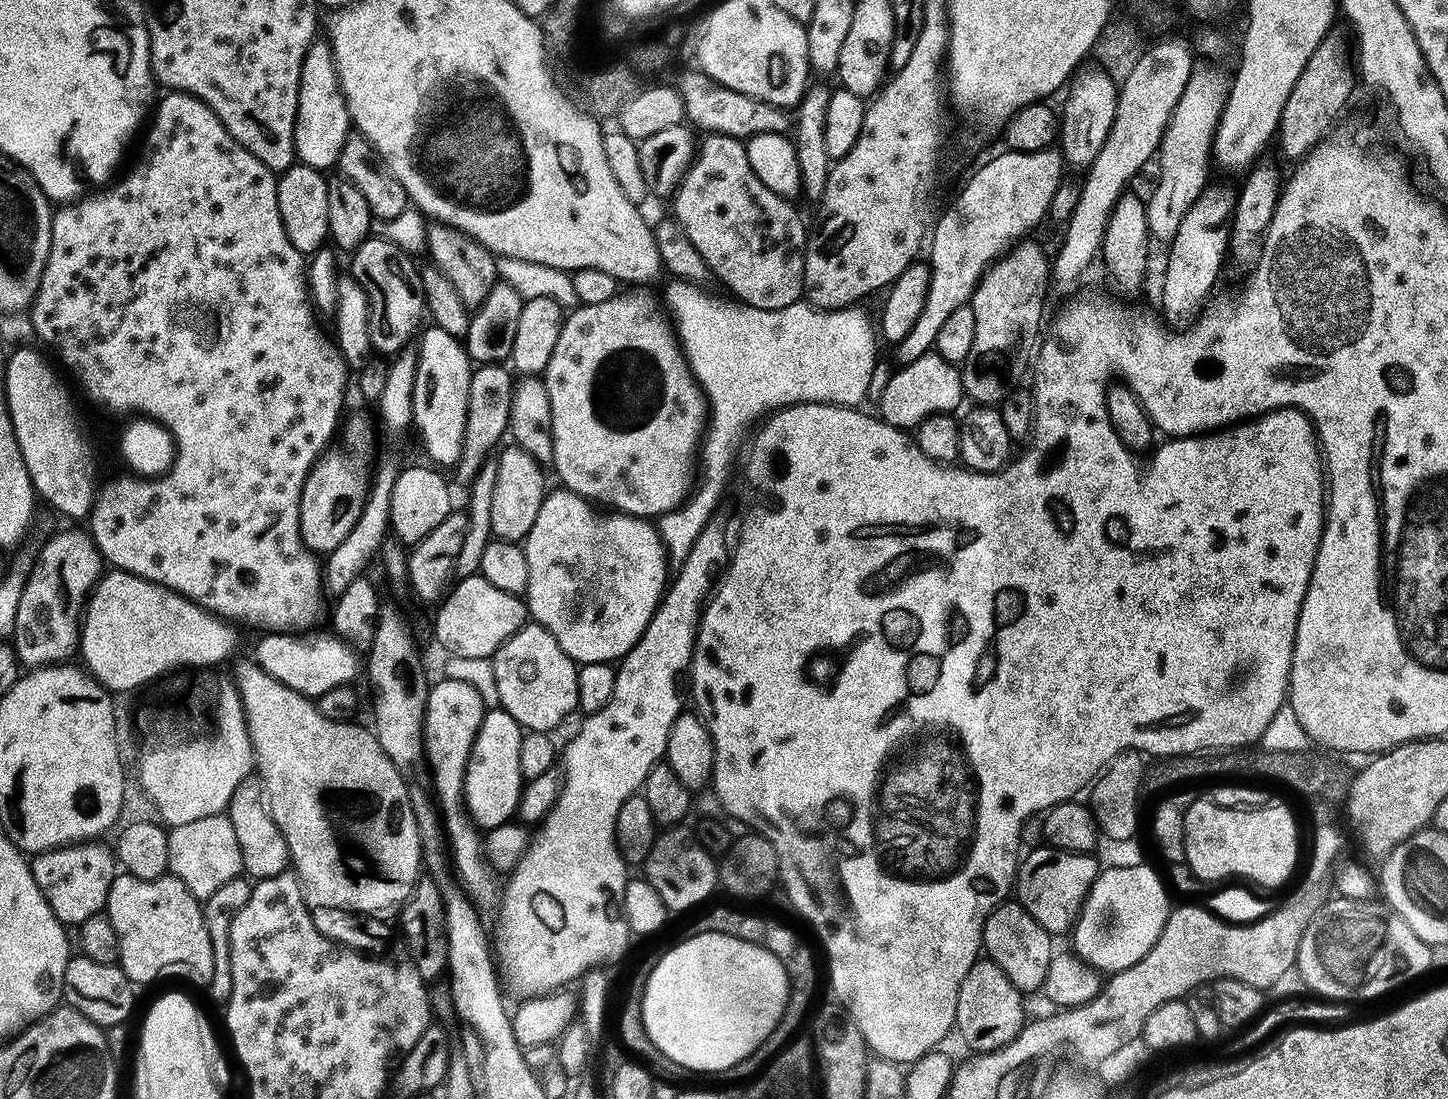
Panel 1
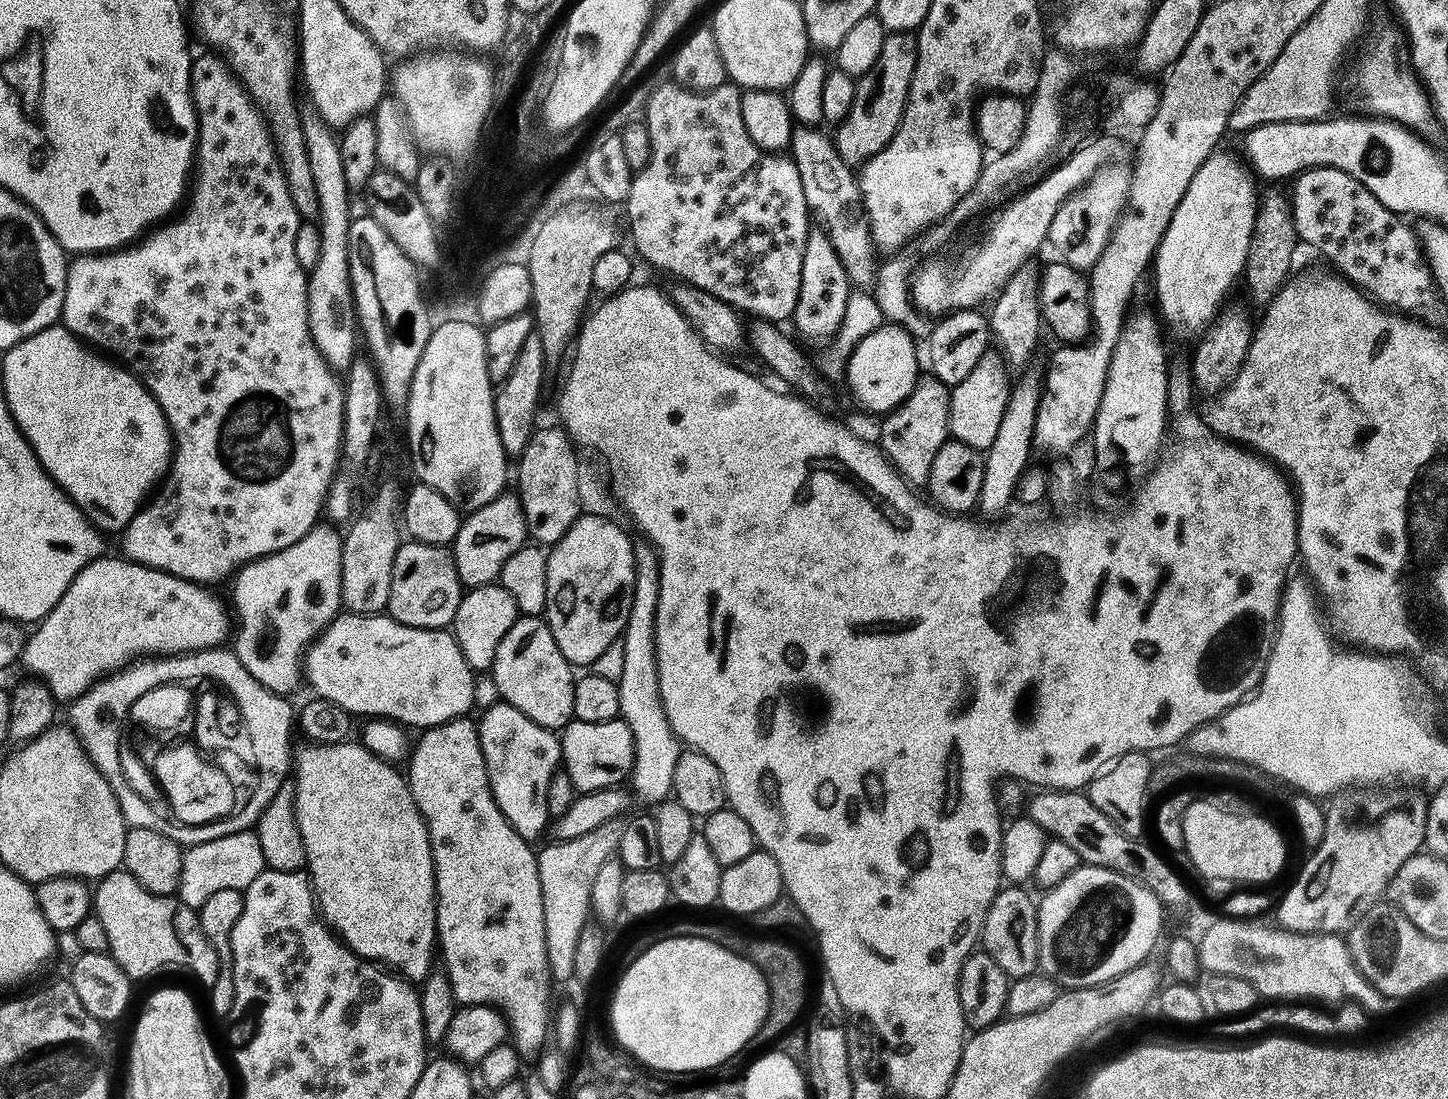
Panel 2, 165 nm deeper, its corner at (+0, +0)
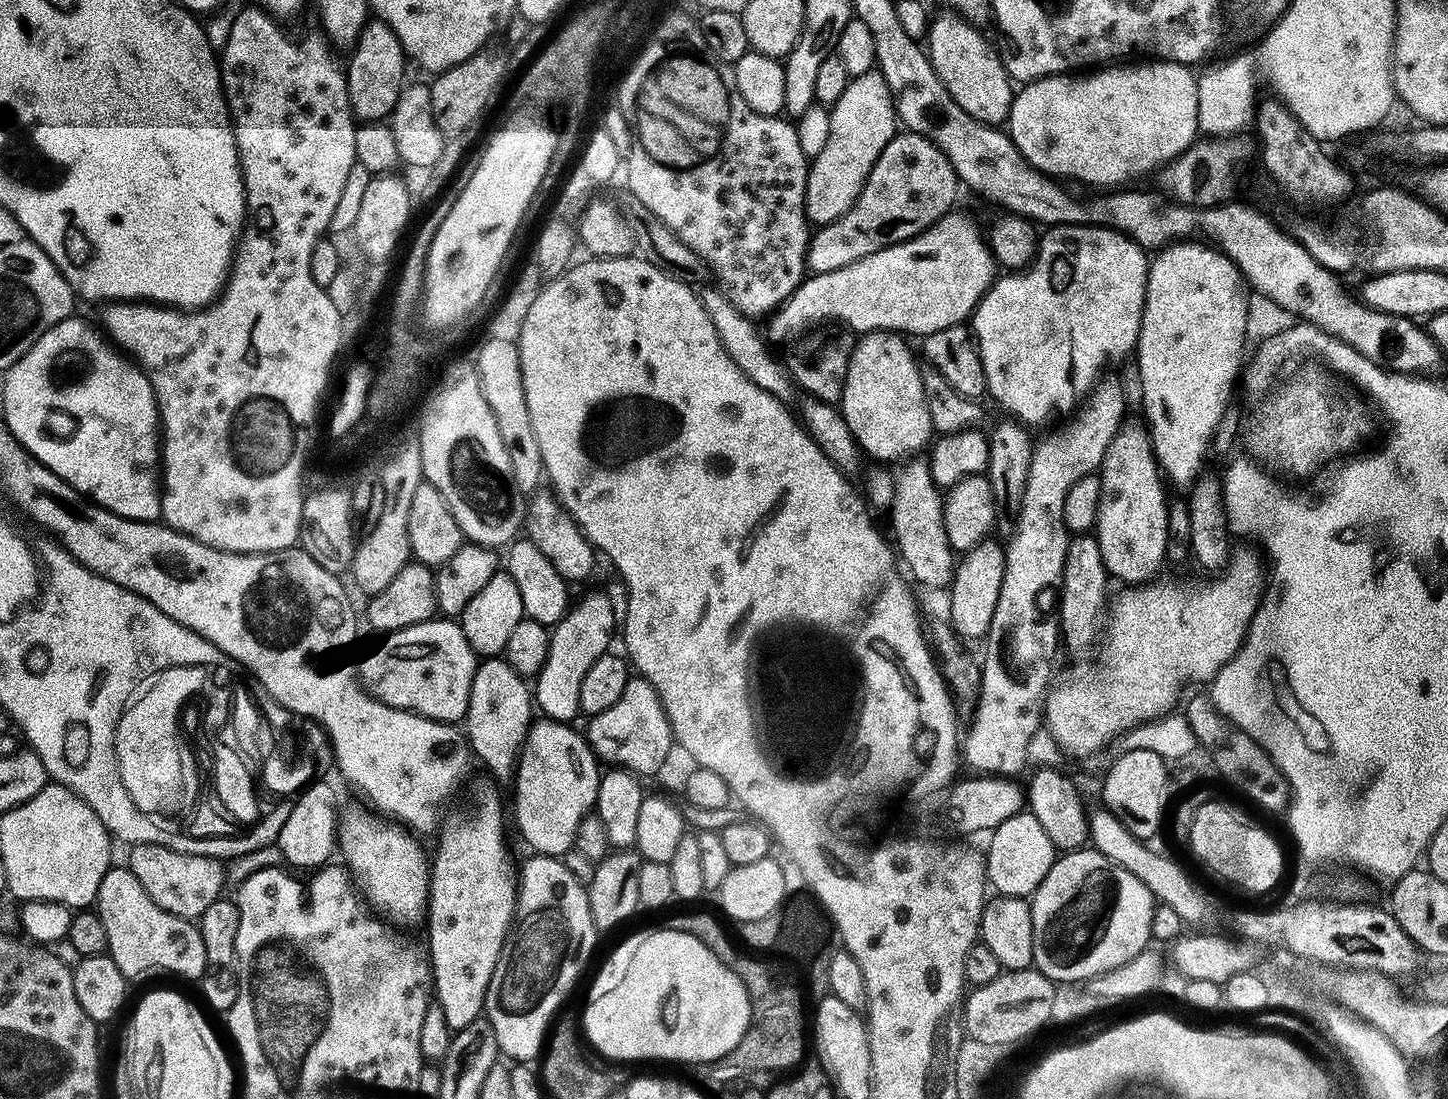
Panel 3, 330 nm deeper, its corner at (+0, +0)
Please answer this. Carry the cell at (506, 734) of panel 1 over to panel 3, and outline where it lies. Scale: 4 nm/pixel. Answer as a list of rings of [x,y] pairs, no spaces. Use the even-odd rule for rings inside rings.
[[[533,719],[518,753],[514,771],[516,797],[512,800],[516,807],[516,826],[521,838],[532,847],[531,851],[542,856],[567,857],[567,852],[573,851],[580,823],[596,807],[602,768],[587,739],[572,727],[571,723],[559,720]]]

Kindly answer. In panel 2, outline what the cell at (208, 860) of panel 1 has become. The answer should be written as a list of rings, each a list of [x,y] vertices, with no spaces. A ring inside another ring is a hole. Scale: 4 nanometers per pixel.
[[[255,831],[234,833],[224,838],[191,845],[184,852],[182,874],[176,892],[184,904],[198,910],[215,891],[228,889],[244,891],[251,882],[254,882],[258,874],[265,870],[266,862],[262,855],[262,846]]]

